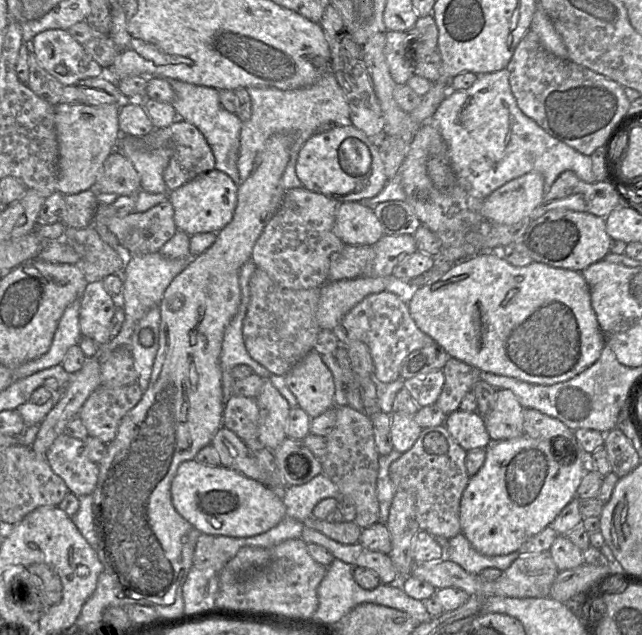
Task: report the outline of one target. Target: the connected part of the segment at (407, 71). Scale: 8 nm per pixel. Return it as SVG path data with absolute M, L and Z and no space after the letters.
M387 31L384 54L396 84L406 84L414 75L414 67L409 62L409 50L408 32Z

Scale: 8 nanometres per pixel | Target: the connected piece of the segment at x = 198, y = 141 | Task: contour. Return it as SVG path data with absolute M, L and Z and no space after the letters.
M177 118L171 125L154 129L150 134L136 139L145 148L169 147L172 151L163 179L169 191L173 191L199 175L215 169L215 158L204 135L193 124Z

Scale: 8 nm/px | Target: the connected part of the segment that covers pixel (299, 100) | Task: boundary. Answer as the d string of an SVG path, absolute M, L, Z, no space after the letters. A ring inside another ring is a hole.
M331 69L324 72L312 85L294 89L249 87L246 88L252 104L249 120L242 123L240 147L237 159L239 181L244 182L250 175L257 154L263 149L266 141L274 134L289 134L294 137L290 149L290 158L282 176L285 191L303 187L296 175L298 154L304 143L314 134L320 125L326 122L337 124L349 123L350 108L343 89L338 84Z

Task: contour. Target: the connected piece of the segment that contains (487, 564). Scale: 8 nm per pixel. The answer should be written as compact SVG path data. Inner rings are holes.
M464 534L449 539L445 558L457 563L468 573L478 575L486 568L506 570L521 554L518 551L507 555L487 556L476 551Z

